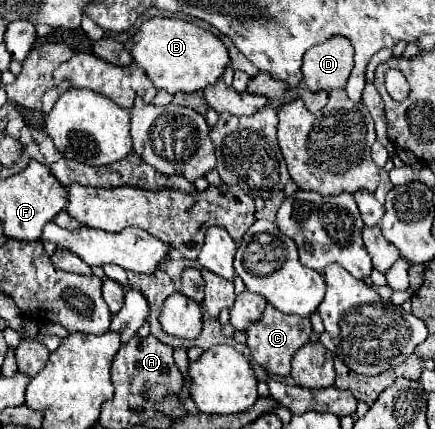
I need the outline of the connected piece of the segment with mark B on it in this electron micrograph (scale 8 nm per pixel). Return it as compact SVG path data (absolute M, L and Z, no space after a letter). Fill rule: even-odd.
M151 18L131 38L131 56L141 66L147 78L169 94L177 92L199 92L209 84L215 84L229 64L227 48L209 30L203 30L191 22L179 18Z

